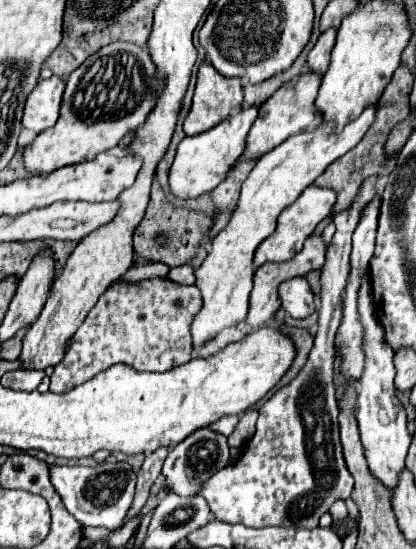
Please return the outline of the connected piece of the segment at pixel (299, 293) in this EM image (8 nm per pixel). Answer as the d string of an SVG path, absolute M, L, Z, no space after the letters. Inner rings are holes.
M294 277L280 283L278 295L282 309L294 319L304 319L314 311L314 295L304 277Z

